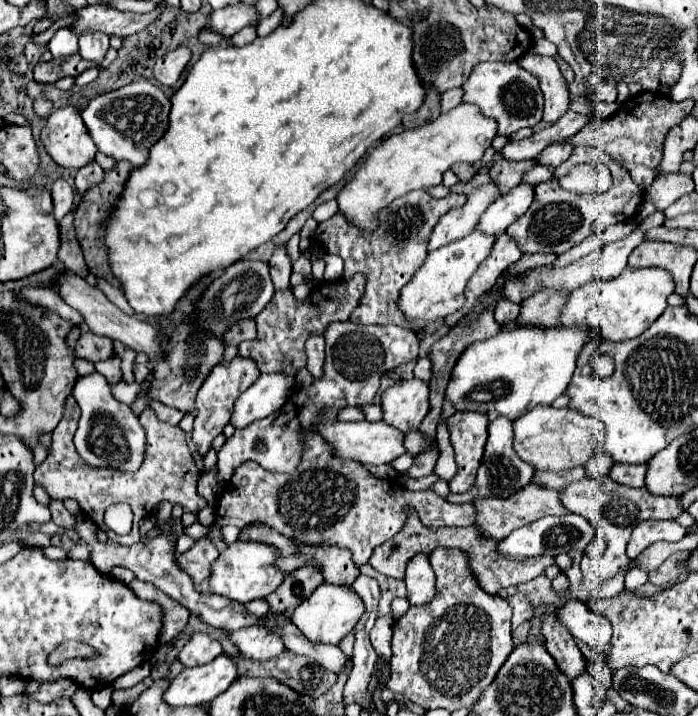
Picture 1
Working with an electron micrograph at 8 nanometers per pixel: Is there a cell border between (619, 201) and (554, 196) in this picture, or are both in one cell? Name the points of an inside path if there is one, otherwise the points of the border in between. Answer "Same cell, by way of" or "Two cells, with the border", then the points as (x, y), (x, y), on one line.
Same cell, by way of (574, 200)

